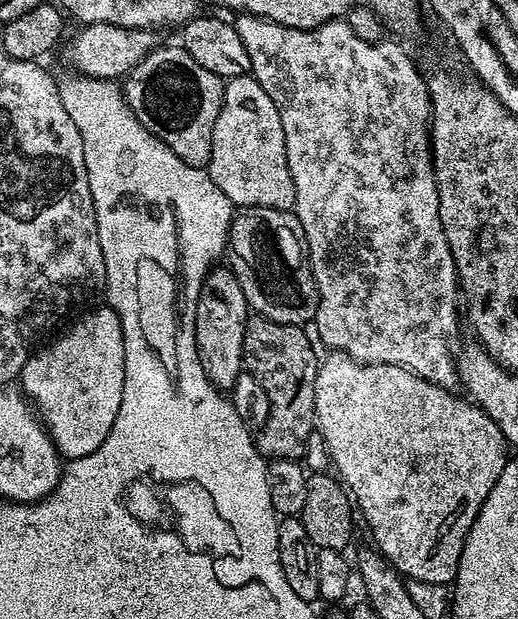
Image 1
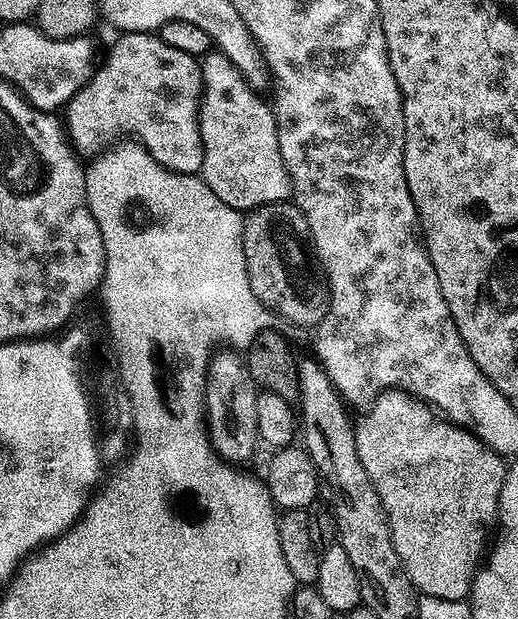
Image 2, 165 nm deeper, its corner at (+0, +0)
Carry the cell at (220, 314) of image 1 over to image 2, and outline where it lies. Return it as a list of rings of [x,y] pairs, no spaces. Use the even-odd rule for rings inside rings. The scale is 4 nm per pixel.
[[[213,351],[208,361],[208,376],[204,379],[204,411],[208,439],[223,460],[244,462],[252,456],[258,445],[258,385],[253,380],[245,357],[239,351]]]

